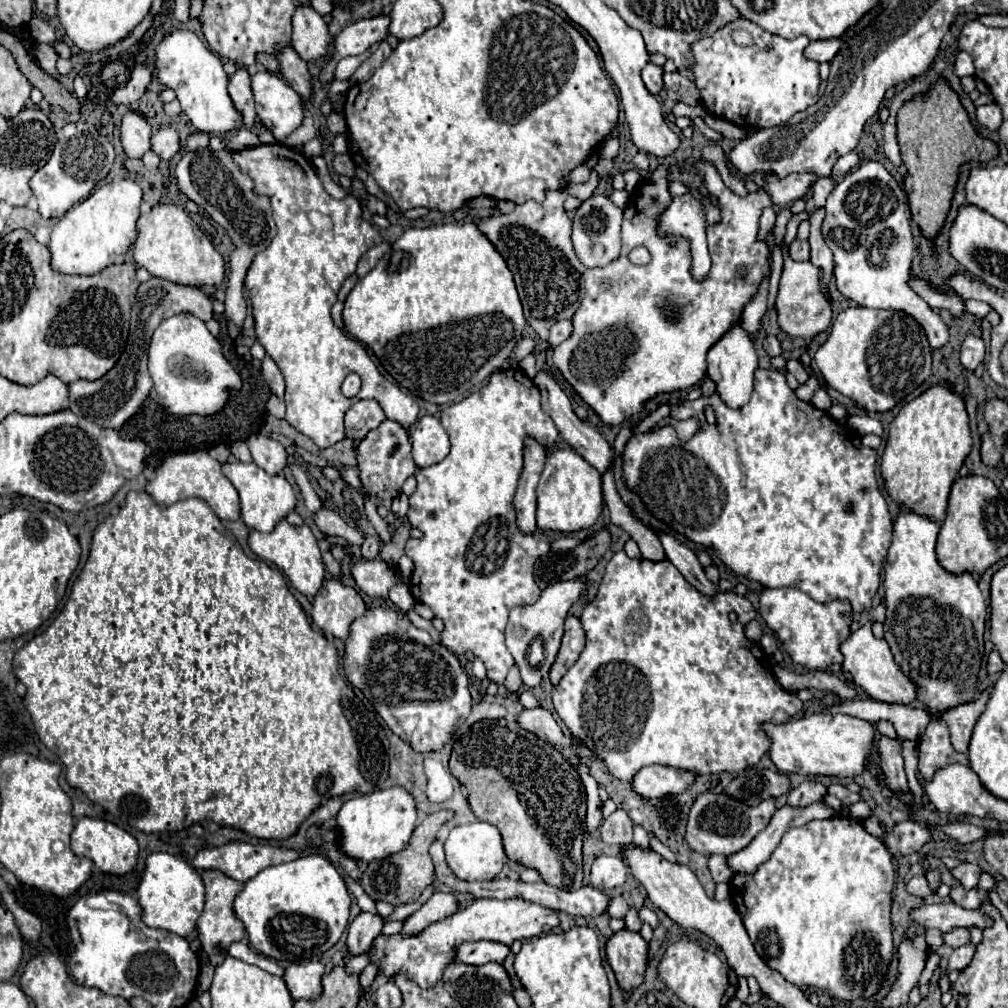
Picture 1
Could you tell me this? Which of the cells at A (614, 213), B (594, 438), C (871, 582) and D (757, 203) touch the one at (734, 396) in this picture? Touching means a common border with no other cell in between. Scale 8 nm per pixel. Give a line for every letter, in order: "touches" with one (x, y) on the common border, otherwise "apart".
A: apart
B: apart
C: touches (744, 404)
D: touches (712, 346)

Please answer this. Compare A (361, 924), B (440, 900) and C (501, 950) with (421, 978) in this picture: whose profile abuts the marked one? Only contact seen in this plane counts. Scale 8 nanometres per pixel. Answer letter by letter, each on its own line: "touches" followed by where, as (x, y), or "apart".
A: touches (373, 941)
B: touches (429, 924)
C: touches (479, 940)

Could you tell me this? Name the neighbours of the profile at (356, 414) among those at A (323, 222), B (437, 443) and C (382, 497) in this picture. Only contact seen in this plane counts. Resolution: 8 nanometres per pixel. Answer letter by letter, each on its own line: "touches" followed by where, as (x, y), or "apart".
A: touches (356, 402)
B: apart
C: touches (372, 429)

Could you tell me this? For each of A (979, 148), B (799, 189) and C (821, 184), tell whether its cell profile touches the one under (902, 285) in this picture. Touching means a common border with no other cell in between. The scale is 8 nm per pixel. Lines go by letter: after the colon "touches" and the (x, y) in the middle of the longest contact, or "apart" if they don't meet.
A: touches (908, 203)
B: apart
C: touches (829, 194)

